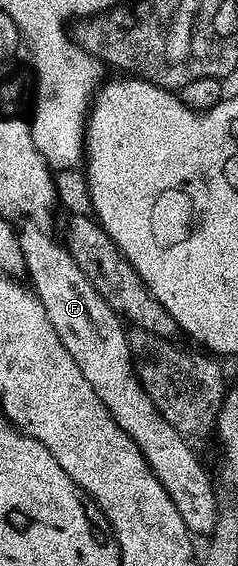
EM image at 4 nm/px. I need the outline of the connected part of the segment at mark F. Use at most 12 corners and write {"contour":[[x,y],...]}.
{"contour":[[37,222],[17,234],[56,337],[186,528],[220,506],[191,440],[134,374],[123,320]]}

